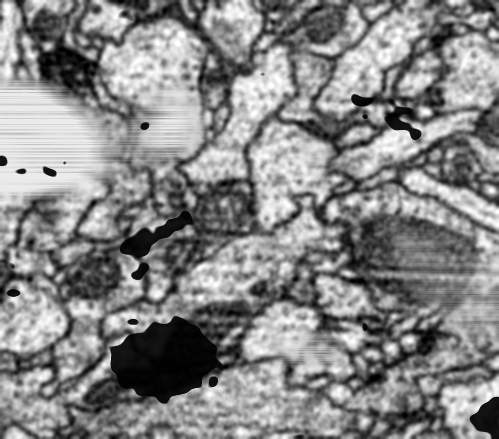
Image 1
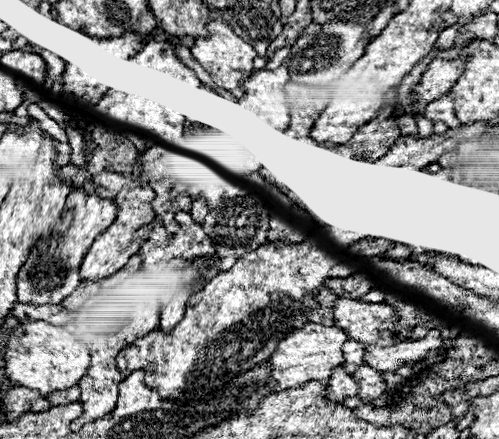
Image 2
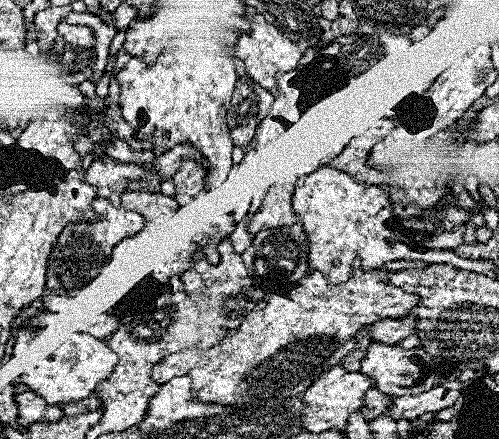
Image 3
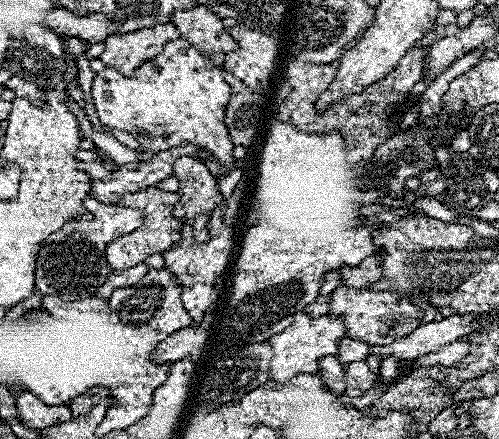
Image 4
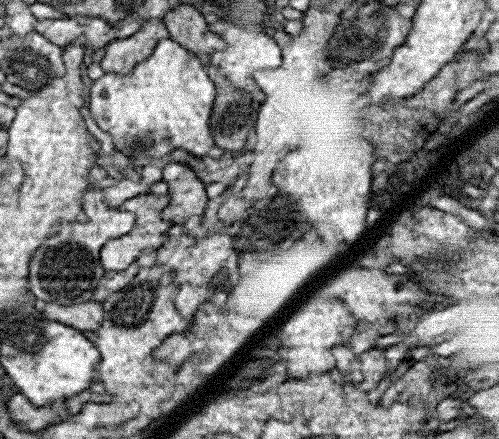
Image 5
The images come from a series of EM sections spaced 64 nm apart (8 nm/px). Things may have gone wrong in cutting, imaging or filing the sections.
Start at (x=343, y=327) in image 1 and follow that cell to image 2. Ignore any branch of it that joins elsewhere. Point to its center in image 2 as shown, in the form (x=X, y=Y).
(x=386, y=359)

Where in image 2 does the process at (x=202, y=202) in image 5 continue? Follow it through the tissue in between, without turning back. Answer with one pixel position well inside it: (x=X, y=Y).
(x=172, y=193)

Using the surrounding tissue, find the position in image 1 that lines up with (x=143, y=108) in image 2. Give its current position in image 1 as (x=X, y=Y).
(x=165, y=49)

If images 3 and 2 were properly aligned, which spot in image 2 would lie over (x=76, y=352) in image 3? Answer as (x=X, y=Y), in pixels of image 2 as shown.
(x=50, y=343)

